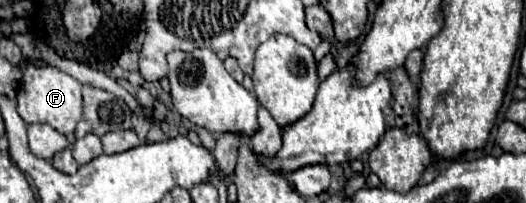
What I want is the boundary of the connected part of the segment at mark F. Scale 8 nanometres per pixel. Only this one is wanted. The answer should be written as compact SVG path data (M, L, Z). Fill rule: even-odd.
M27 65L23 71L23 83L17 95L17 111L25 123L47 123L59 133L73 133L75 125L83 113L83 99L81 99L81 83L71 75L63 73L57 67L35 67Z

